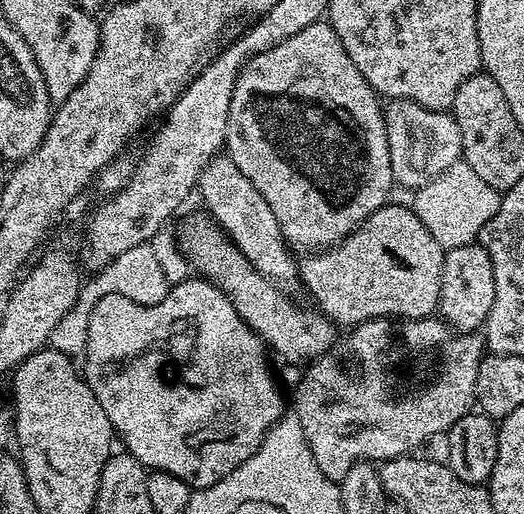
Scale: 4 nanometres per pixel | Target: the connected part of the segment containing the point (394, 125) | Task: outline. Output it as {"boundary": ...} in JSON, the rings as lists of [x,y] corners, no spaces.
{"boundary":[[[390,100],[384,115],[395,185],[403,184],[409,190],[423,188],[432,178],[444,174],[448,166],[462,160],[460,126],[449,111],[428,110],[428,106],[411,100]]]}

